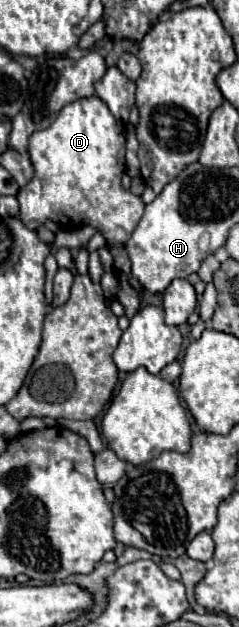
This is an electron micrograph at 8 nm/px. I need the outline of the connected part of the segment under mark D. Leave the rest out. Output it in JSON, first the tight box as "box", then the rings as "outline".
{"box":[16,95,145,247],"outline":[[[94,95],[94,97],[78,99],[66,105],[48,129],[36,131],[30,137],[28,153],[32,157],[34,177],[28,185],[20,187],[16,195],[20,203],[20,221],[28,229],[36,231],[46,221],[56,221],[68,229],[74,229],[86,223],[100,229],[108,245],[114,245],[114,247],[126,245],[126,241],[130,239],[130,233],[134,231],[134,227],[138,225],[144,213],[145,205],[140,196],[132,195],[120,185],[124,175],[124,127],[116,121],[116,117],[110,113],[110,109],[102,99]]]}

